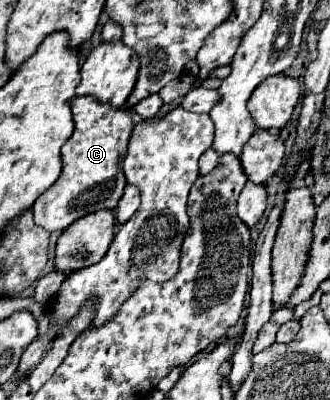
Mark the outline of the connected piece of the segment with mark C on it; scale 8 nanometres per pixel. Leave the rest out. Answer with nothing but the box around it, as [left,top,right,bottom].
[32,96,134,232]

